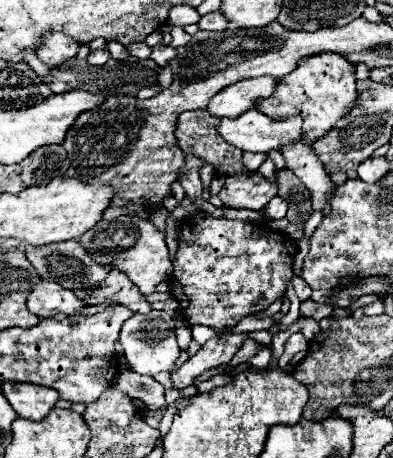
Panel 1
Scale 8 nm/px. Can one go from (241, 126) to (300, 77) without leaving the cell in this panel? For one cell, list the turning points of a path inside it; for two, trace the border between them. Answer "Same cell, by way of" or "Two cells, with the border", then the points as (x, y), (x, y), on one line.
Two cells, with the border (256, 107), (264, 115), (269, 115), (272, 119), (301, 116), (303, 119), (301, 138)

